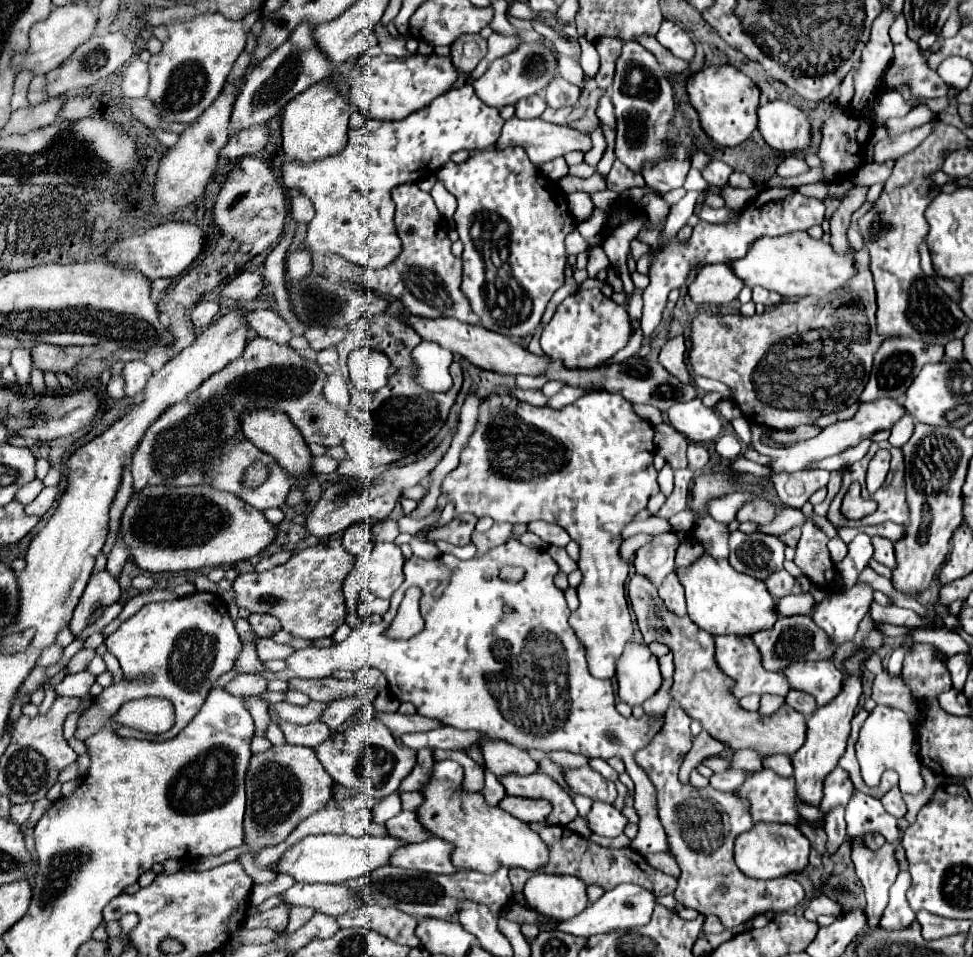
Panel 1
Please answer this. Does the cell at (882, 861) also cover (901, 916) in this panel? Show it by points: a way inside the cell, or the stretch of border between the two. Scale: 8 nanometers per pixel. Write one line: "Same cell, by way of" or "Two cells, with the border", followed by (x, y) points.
Two cells, with the border (879, 926), (889, 901), (890, 887), (894, 884), (901, 871)

